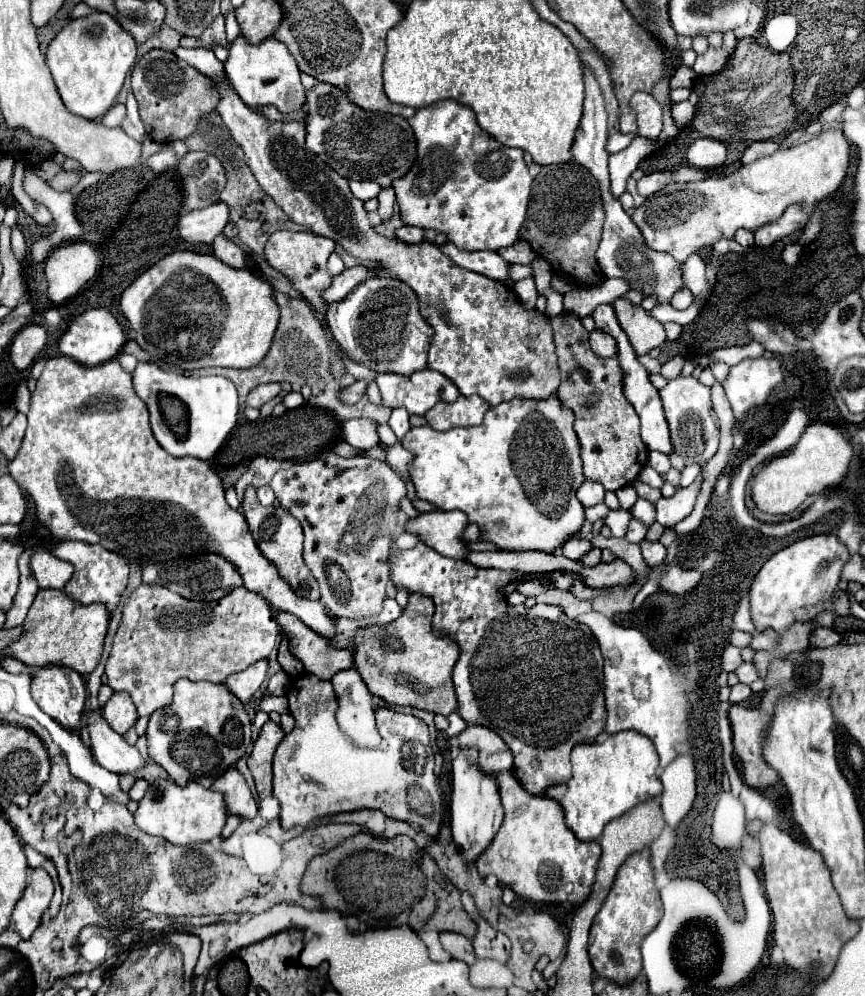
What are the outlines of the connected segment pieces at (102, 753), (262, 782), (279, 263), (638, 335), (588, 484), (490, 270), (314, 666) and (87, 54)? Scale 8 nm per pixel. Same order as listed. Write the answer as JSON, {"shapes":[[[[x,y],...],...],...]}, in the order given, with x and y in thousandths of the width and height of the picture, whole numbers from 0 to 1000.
{"shapes":[[[[112,712],[98,714],[98,726],[101,726],[103,744],[105,744],[103,748],[105,756],[117,770],[133,774],[133,776],[156,778],[158,772],[168,768],[161,754],[147,748],[147,744],[126,730],[117,714]]],[[[309,724],[297,740],[297,744],[292,746],[292,754],[288,758],[288,772],[292,776],[295,788],[297,788],[297,798],[302,802],[313,798],[313,782],[316,782],[316,774],[313,774],[313,764],[316,764],[316,756],[323,748],[323,744],[329,740],[325,728],[320,728],[318,724]]],[[[318,232],[306,246],[306,262],[311,264],[311,268],[334,278],[339,288],[355,300],[357,306],[364,308],[366,318],[373,322],[376,322],[378,306],[371,300],[371,292],[383,284],[383,276],[378,274],[376,264],[385,250],[387,250],[387,242],[378,238],[369,238],[364,234],[339,234],[339,232]]],[[[713,300],[709,304],[709,310],[736,356],[746,356],[769,344],[766,326],[755,320],[741,306],[729,304],[727,300]]],[[[676,483],[667,493],[667,499],[674,505],[674,509],[688,509],[697,505],[697,497],[699,497],[699,491],[695,489],[695,485],[688,485],[688,483]]],[[[519,242],[512,244],[512,246],[505,246],[505,248],[508,248],[510,254],[524,258],[524,262],[528,266],[533,266],[535,270],[558,274],[558,276],[570,278],[575,282],[588,282],[588,274],[586,274],[588,264],[570,252],[533,252]]],[[[323,613],[320,623],[334,640],[334,654],[346,662],[355,676],[369,682],[383,682],[390,674],[408,670],[406,652],[385,652],[376,640],[353,630],[343,619]]],[[[110,11],[101,17],[80,21],[57,43],[52,61],[59,69],[75,107],[91,117],[112,119],[133,105],[145,75],[154,67],[156,57],[158,45],[154,37],[142,31],[126,13]]]]}

